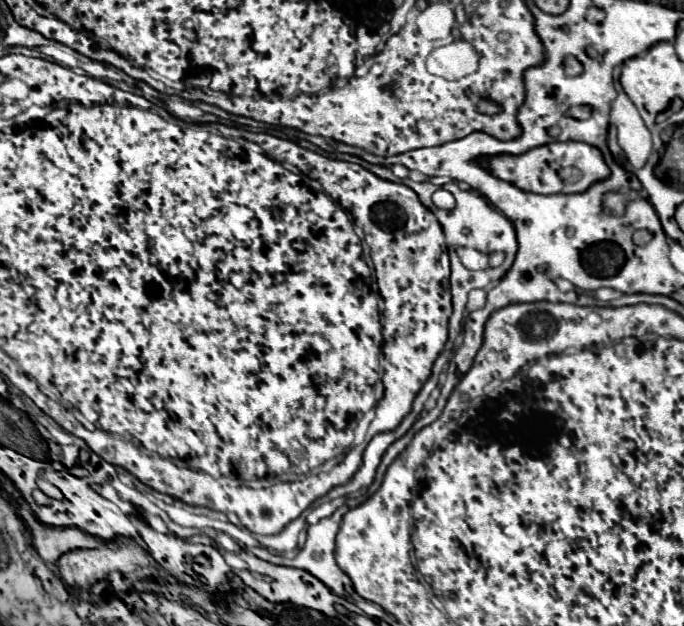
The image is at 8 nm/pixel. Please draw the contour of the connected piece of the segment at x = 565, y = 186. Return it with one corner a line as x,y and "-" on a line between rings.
577,141
565,143
547,143
535,149
529,149
521,155
493,155
493,157
479,157
479,165
487,169
491,175
523,189
529,193
581,193
589,189
595,181
601,181
609,175
609,167
603,161
603,155
597,147

